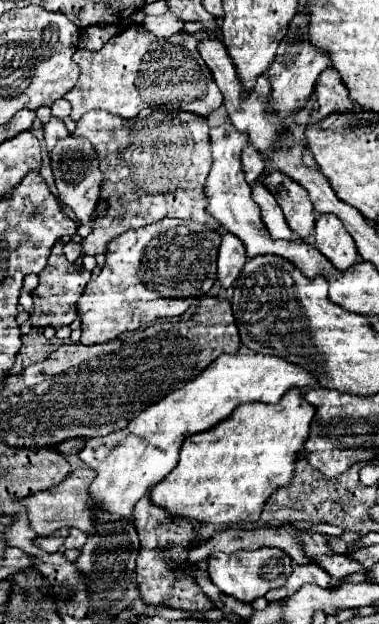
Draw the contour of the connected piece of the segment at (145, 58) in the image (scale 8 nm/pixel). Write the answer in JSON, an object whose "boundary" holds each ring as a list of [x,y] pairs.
{"boundary":[[[130,25],[128,29],[124,29],[122,33],[118,33],[116,37],[112,37],[100,51],[92,53],[86,49],[78,49],[74,53],[74,63],[80,65],[80,77],[76,87],[72,87],[64,97],[70,101],[72,105],[72,113],[70,117],[74,121],[78,121],[84,113],[92,111],[92,109],[104,109],[112,115],[118,115],[122,119],[132,119],[136,117],[142,109],[158,109],[158,107],[166,107],[166,109],[182,109],[182,111],[192,111],[196,115],[210,115],[214,109],[218,109],[222,105],[222,93],[214,83],[212,73],[208,71],[208,67],[204,65],[204,61],[198,55],[198,39],[204,39],[204,33],[176,33],[172,37],[160,39],[154,37],[150,31],[144,29],[144,25]]]}

